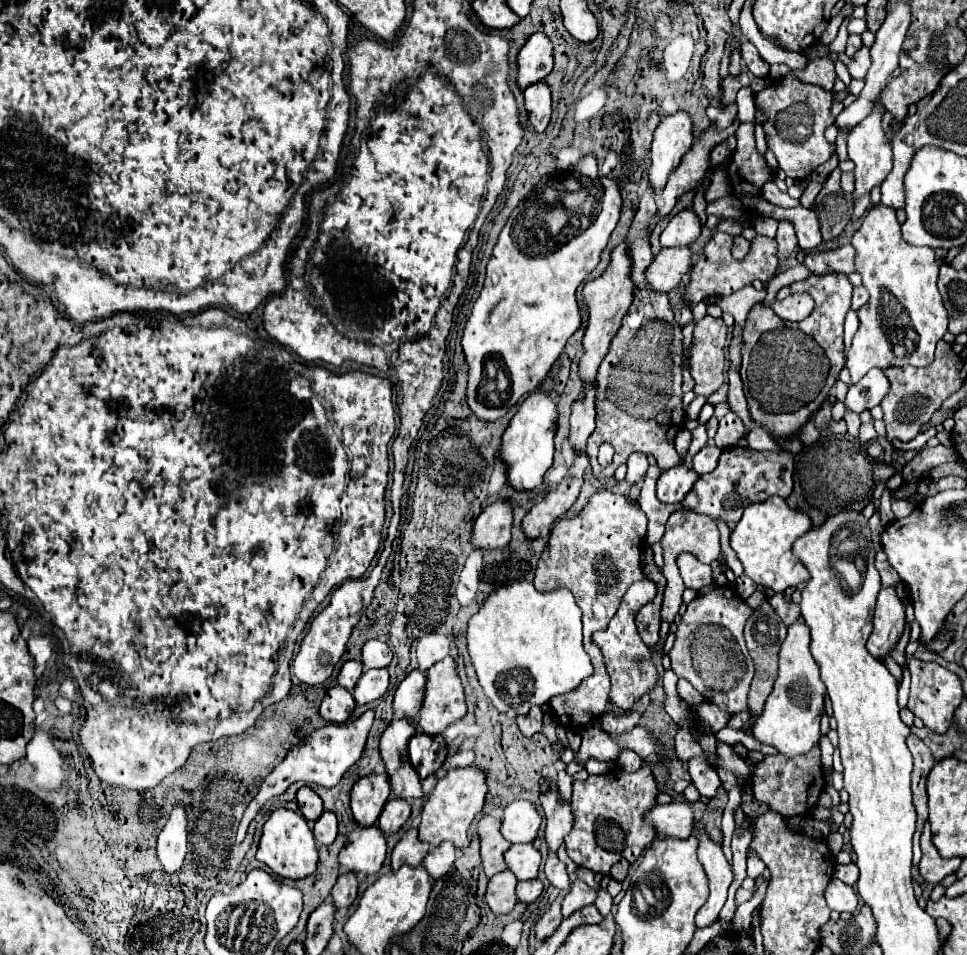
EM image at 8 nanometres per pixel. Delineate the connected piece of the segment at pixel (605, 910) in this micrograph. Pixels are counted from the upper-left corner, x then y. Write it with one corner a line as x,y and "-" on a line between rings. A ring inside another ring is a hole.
600,889
600,891
598,891
596,909
600,911
600,915
602,915
602,917
606,917
606,915
610,913
610,909
612,909
612,897
608,895
608,891
606,891
606,889

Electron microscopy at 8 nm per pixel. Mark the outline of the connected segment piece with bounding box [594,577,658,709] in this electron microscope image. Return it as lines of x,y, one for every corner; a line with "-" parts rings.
644,577
642,581
630,585
630,589
626,591
616,617
610,621
608,629
604,633
596,633
594,641
596,645
602,649
608,673
612,677
612,689
610,689
610,699
614,705
618,705
620,709
630,709
644,693
650,693
650,689
656,685
658,673
656,667
652,663
652,655
650,649
644,645
644,641
638,635
634,617
638,613
640,607
644,607
646,603
650,603
656,597
656,583
648,577

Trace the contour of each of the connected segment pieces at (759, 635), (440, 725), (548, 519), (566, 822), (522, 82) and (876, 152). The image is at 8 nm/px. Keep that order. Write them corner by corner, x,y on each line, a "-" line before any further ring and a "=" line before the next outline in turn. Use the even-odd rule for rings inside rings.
764,597
762,603
756,607
756,611
752,613
752,617
746,621
744,627
744,639
746,639
746,647
748,653
754,661
756,667
756,675
752,679
752,689
748,693
748,709
750,709
750,721
748,721
748,733
752,731
756,719
760,717
760,713
764,711
764,703
766,697
770,695
772,683
776,681
776,673
778,673
778,645
782,643
782,637
786,635
786,625
782,623
782,619
776,615
776,611
772,609
772,605
768,603
768,599
=
444,657
428,671
426,697
420,709
420,727
426,735
440,735
448,725
462,719
468,711
464,687
456,673
456,661
=
580,451
574,459
573,465
568,469
568,475
562,479
556,489
548,491
548,495
534,503
528,515
522,521
524,533
534,539
542,535
542,529
548,529
558,517
562,517
576,501
583,485
585,470
589,465
586,451
=
548,789
540,795
540,803
542,809
546,813
546,843
550,847
550,851
556,851
564,837
572,831
574,827
574,815
572,815
572,807
568,801
564,801
558,795
558,789
=
534,33
518,53
518,85
526,89
552,71
552,41
546,33
=
876,99
876,105
874,105
872,113
850,129
848,157
856,163
856,169
854,169
854,175
856,175
854,199
862,197
864,193
870,193
870,189
880,185
886,179
886,175
890,173
890,169
892,169
892,147
890,147
890,139
888,139
886,131
882,129
882,115
884,113
886,113
884,105
880,105
880,101

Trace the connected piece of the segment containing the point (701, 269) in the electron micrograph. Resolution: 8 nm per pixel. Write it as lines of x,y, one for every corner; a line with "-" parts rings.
716,231
712,235
712,239
706,243
706,247
704,247
704,251
700,255
700,261
690,271
690,283
686,285
686,289
682,293
682,301
686,305
692,307
698,301
702,301
704,297
732,295
734,291
750,285
754,279
760,279
762,283
766,283
778,269
778,255
776,255
778,247
776,247
776,241
770,239
770,237
756,235
752,245
750,245
750,253
742,261
732,259
730,249
732,249
732,237
726,235
726,233

